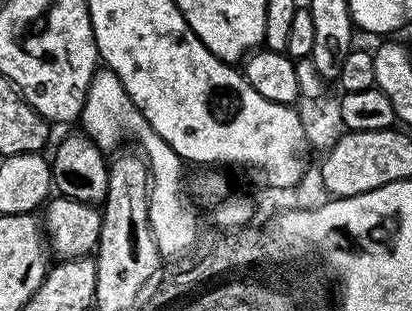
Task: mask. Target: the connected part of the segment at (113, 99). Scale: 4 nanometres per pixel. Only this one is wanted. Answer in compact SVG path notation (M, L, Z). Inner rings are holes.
M101 68L94 73L79 118L84 124L85 134L104 152L114 151L119 146L121 136L127 135L137 140L150 173L148 220L159 255L169 260L185 253L196 242L199 228L197 218L182 192L184 161L150 126L146 116L131 102L118 76L109 69Z

